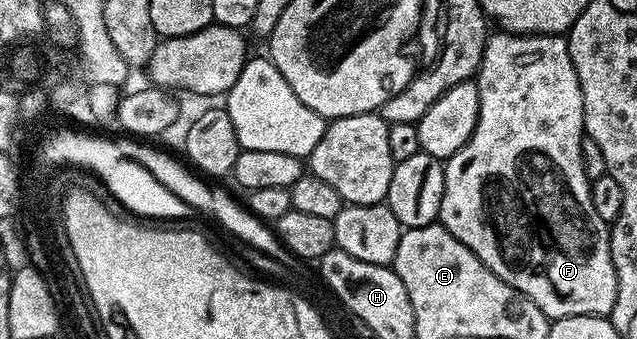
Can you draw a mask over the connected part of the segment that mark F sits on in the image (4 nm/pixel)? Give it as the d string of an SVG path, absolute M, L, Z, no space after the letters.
M506 32L492 33L485 44L483 63L479 66L477 81L479 84L479 115L477 128L473 128L473 136L458 150L453 157L446 159L445 192L441 196L441 208L438 221L461 244L465 244L487 267L505 284L517 288L549 319L565 316L585 316L592 314L598 318L610 315L613 304L617 300L617 272L611 255L611 232L609 223L597 216L597 208L593 208L591 195L592 179L587 177L583 166L583 101L581 100L581 84L577 80L577 72L573 68L573 60L569 56L567 39L562 34L508 34Z

